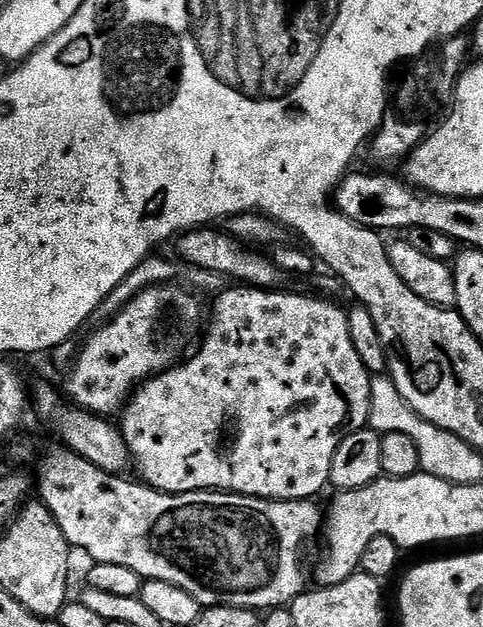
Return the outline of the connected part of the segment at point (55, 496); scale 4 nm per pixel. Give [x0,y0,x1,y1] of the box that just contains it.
[36,447,322,611]

